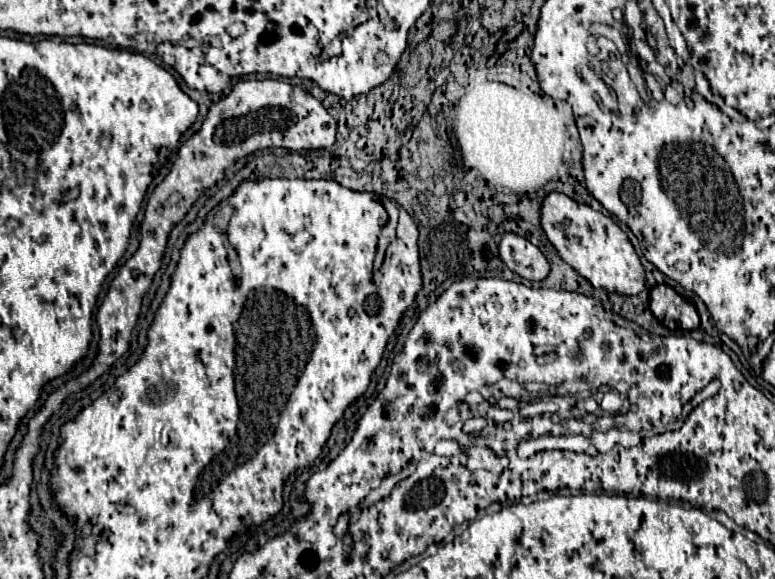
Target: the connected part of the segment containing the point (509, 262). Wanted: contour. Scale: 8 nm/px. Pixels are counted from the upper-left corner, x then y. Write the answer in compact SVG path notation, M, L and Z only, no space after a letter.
M505 234L499 244L499 256L509 270L527 280L543 280L549 274L549 262L543 252L517 234Z

